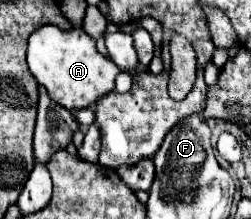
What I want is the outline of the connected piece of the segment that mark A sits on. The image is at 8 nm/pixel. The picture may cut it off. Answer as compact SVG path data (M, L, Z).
M57 25L39 27L29 37L27 65L39 85L47 89L49 97L69 111L95 105L103 95L115 89L115 77L121 73L109 57L103 57L95 49L95 41L81 27L73 27L69 31L63 31Z

